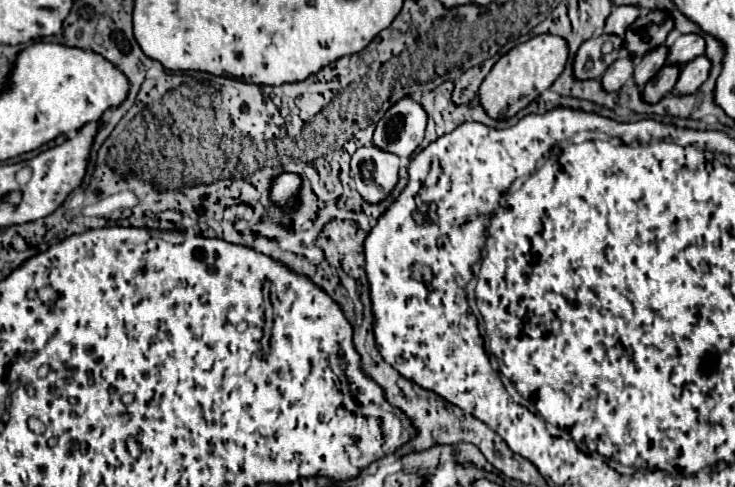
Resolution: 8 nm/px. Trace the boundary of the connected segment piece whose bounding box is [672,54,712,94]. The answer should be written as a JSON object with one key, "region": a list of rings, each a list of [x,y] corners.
{"region":[[[704,54],[694,58],[692,62],[688,62],[682,68],[682,72],[680,72],[682,78],[678,78],[672,92],[674,94],[692,94],[692,92],[696,92],[706,82],[710,70],[712,70],[712,62]]]}

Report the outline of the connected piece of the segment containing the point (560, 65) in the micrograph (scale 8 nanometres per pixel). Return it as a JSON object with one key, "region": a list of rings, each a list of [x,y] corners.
{"region":[[[538,34],[524,44],[514,46],[508,54],[504,54],[490,74],[484,78],[480,86],[480,102],[490,118],[510,118],[526,108],[534,98],[538,98],[546,88],[554,84],[554,80],[562,74],[568,62],[568,46],[564,38],[554,34]]]}

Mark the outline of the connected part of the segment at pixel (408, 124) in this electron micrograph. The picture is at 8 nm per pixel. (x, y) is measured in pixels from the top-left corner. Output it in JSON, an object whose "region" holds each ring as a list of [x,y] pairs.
{"region":[[[404,96],[380,118],[372,142],[386,152],[410,156],[424,138],[426,120],[428,114],[422,104],[412,96]]]}

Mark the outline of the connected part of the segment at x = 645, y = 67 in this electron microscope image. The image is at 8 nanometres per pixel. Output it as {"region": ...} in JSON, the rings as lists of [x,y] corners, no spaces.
{"region":[[[658,46],[658,50],[650,50],[650,54],[640,58],[634,70],[634,78],[638,86],[644,86],[666,64],[666,50],[668,46]]]}

